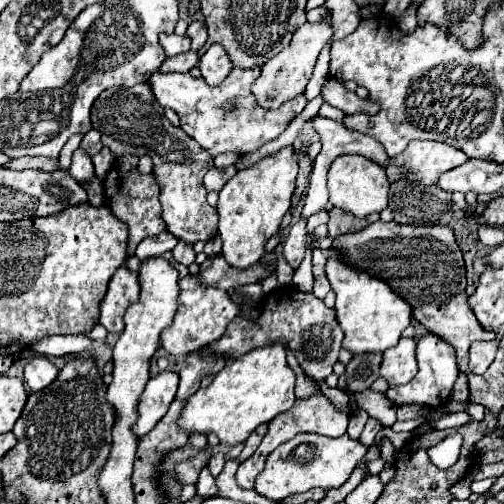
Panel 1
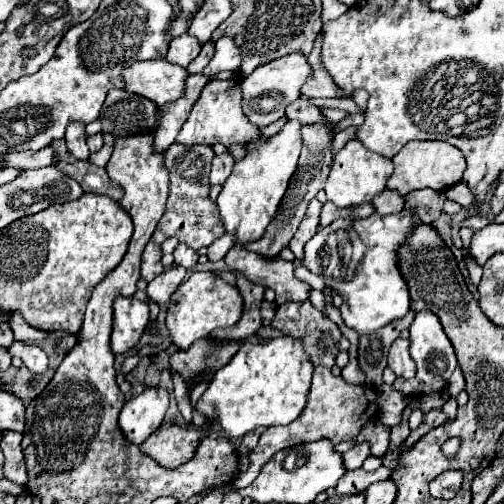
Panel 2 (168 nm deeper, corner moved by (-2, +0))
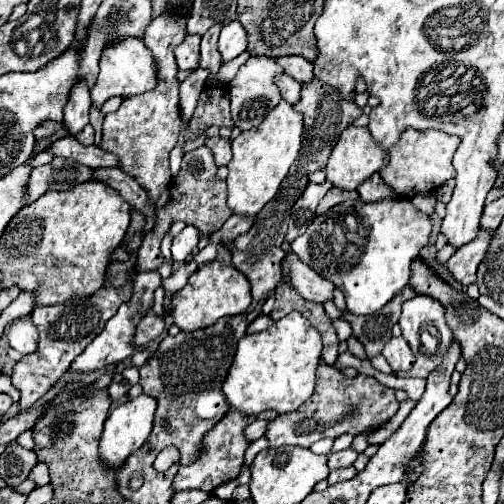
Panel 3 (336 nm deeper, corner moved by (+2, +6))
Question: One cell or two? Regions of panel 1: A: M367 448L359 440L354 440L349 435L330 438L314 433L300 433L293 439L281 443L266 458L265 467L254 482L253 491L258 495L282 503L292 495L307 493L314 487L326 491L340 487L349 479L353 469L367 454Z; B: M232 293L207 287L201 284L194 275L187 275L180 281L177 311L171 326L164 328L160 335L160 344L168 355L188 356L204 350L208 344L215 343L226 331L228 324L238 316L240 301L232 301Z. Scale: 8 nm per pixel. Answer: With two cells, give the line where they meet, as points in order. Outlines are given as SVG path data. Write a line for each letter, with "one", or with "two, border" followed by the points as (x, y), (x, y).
A: one
B: one

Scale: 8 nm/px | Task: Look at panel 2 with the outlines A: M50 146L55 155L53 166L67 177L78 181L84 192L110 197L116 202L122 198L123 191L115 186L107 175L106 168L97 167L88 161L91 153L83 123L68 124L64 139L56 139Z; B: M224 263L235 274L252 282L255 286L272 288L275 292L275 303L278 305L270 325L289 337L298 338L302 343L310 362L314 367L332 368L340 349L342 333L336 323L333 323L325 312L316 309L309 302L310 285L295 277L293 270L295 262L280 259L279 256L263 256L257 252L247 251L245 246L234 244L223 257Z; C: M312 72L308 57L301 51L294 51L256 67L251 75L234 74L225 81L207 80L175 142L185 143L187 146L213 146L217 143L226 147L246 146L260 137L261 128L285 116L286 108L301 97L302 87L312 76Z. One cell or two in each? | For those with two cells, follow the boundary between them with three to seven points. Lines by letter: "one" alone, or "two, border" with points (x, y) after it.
A: two, border (65, 139), (69, 152), (75, 158), (87, 160)
B: two, border (307, 300), (289, 301), (278, 305)
C: two, border (243, 76), (240, 80), (241, 108), (251, 122), (261, 127)

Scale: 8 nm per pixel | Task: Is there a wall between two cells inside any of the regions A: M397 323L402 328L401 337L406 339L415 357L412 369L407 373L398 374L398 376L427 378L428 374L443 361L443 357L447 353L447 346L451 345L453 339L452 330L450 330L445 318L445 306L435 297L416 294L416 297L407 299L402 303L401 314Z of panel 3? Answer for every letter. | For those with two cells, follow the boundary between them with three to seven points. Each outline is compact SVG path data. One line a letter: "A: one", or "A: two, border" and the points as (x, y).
A: one

